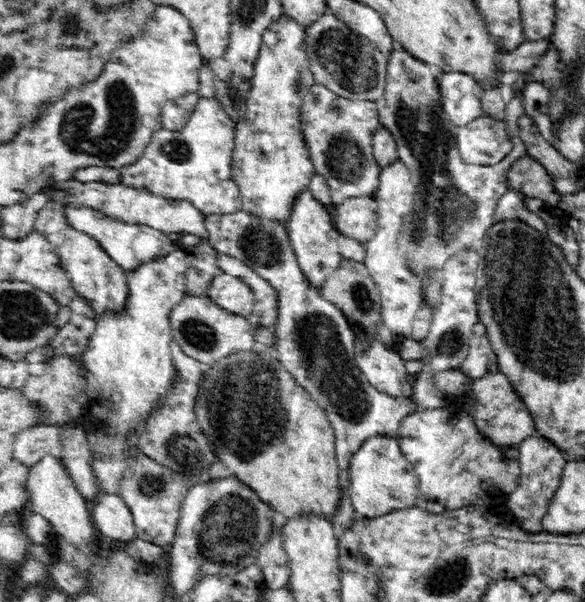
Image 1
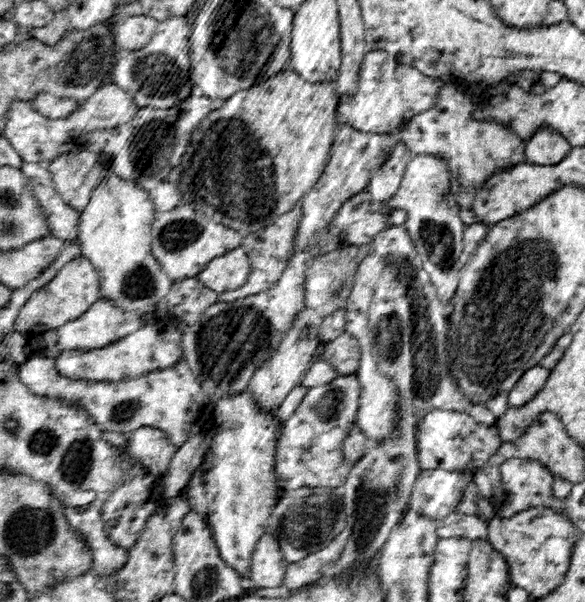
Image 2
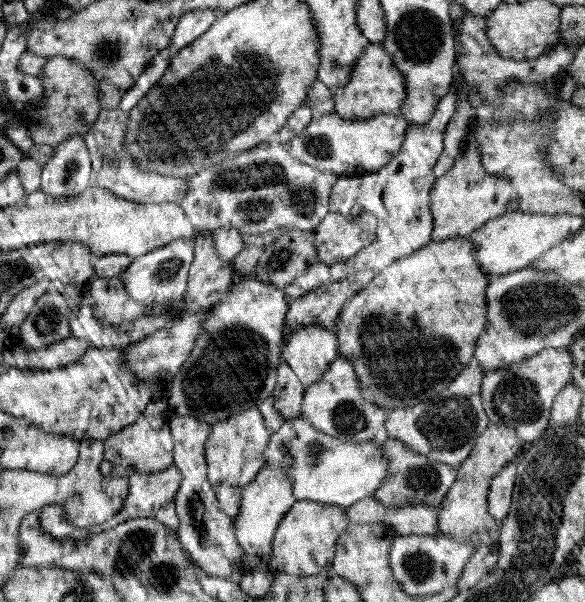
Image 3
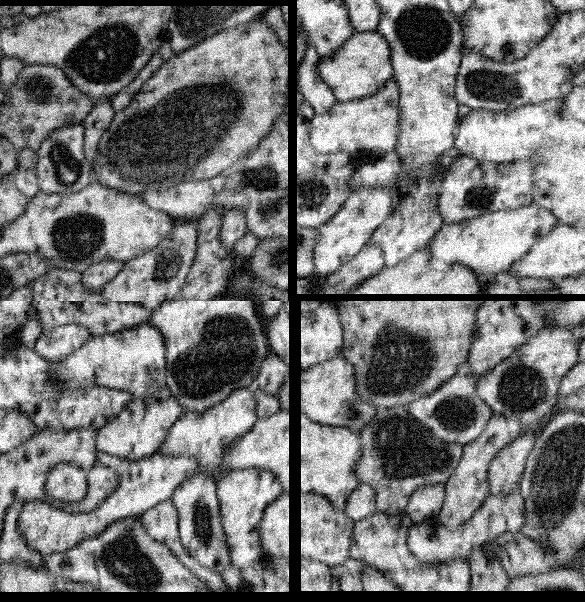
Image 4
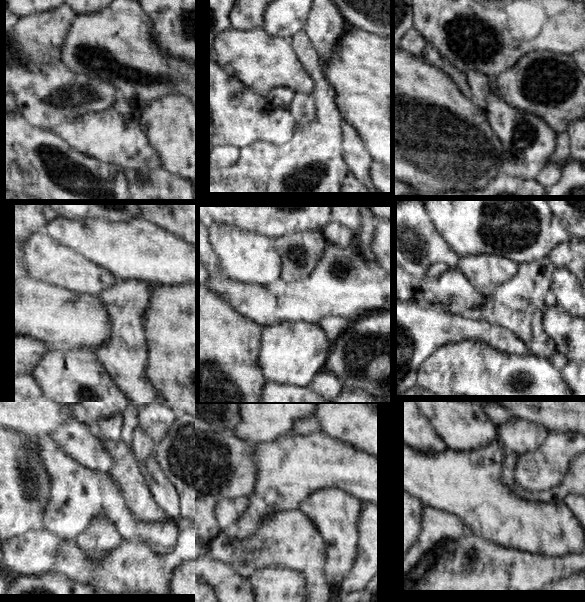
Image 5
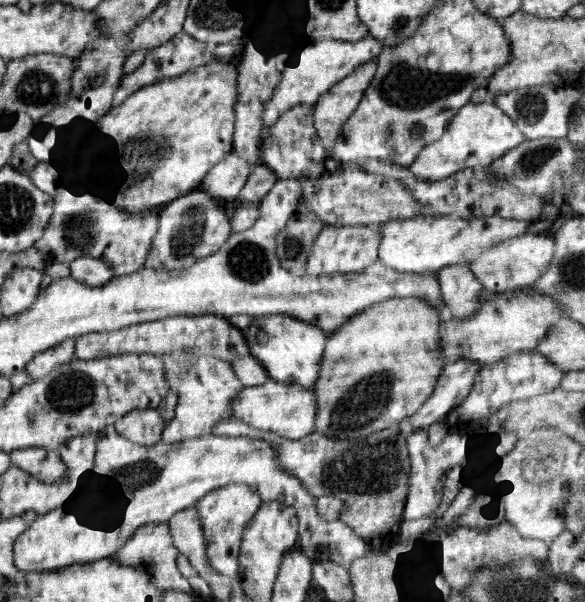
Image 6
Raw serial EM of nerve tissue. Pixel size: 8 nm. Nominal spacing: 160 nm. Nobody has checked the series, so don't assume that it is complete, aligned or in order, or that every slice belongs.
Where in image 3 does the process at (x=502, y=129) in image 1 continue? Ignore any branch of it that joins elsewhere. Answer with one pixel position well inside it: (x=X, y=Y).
(x=111, y=168)

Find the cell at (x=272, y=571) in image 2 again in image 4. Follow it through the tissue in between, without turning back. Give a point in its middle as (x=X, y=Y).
(x=54, y=344)

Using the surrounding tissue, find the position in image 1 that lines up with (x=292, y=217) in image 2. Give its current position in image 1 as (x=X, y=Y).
(x=300, y=357)

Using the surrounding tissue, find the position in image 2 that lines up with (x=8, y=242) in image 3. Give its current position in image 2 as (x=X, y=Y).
(x=393, y=554)

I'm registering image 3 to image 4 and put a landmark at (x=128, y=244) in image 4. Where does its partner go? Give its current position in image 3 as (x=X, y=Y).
(x=133, y=239)

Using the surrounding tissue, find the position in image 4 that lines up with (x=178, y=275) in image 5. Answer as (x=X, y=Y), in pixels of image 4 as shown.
(x=424, y=265)

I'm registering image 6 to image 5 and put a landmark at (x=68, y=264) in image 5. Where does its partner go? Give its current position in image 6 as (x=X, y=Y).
(x=530, y=261)

